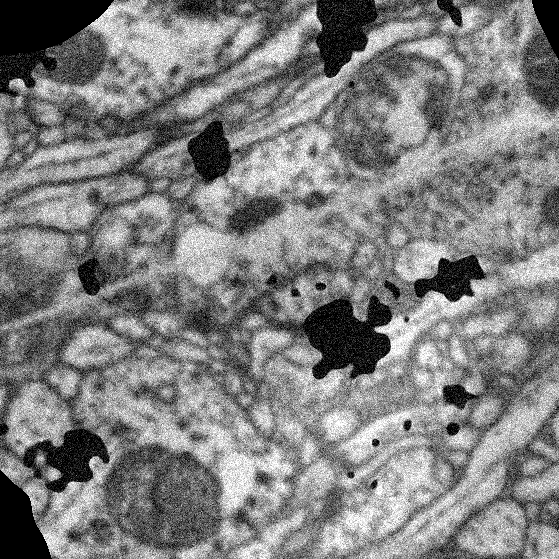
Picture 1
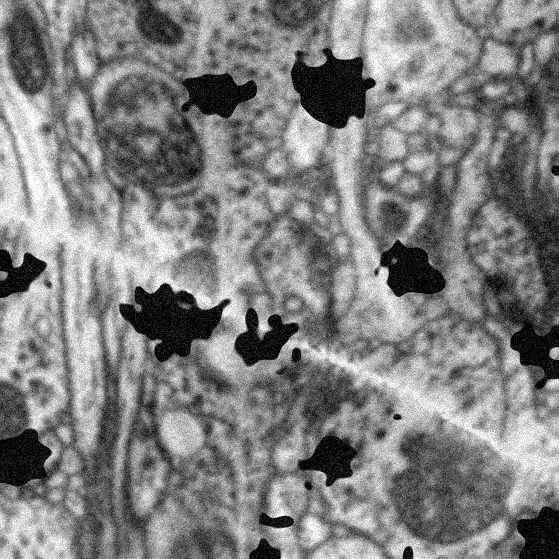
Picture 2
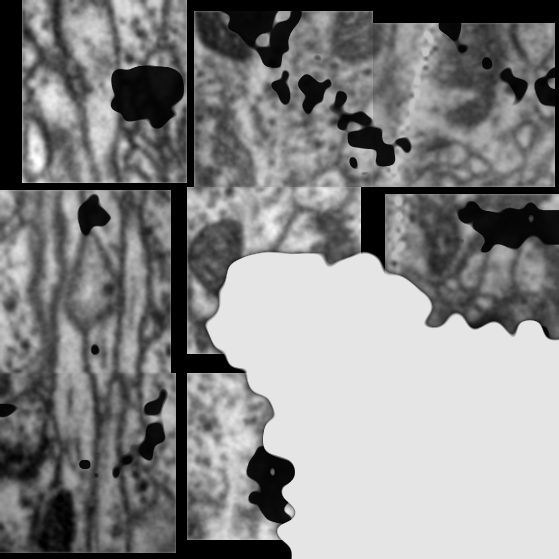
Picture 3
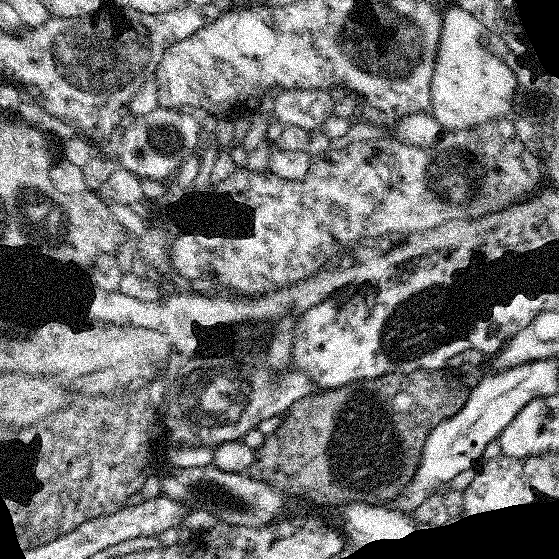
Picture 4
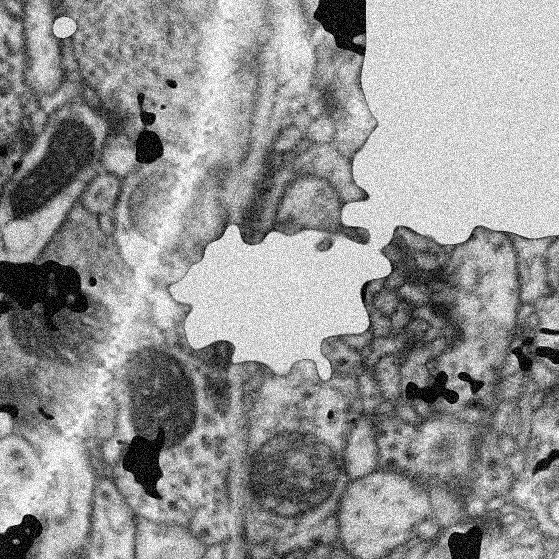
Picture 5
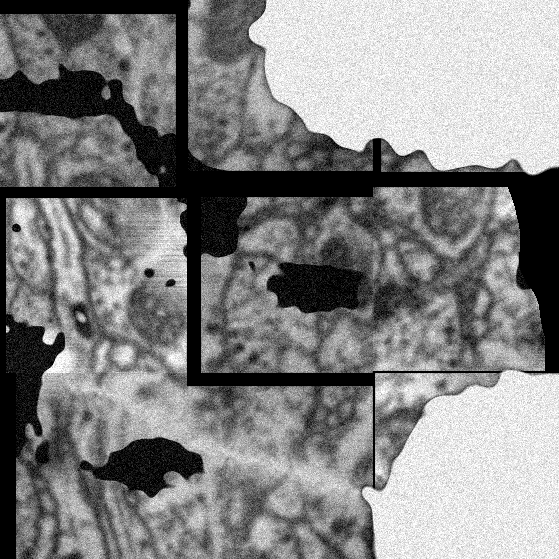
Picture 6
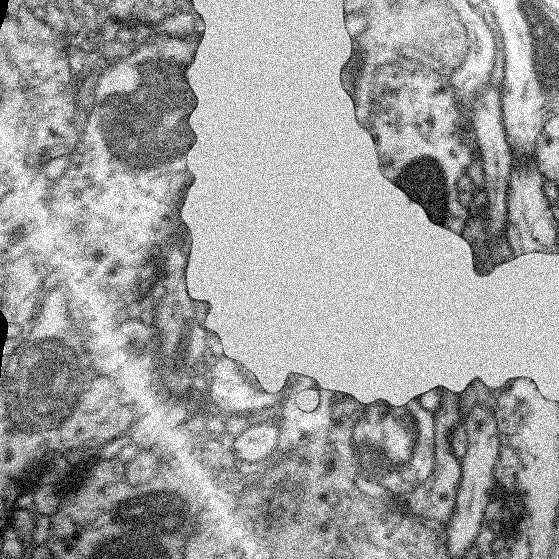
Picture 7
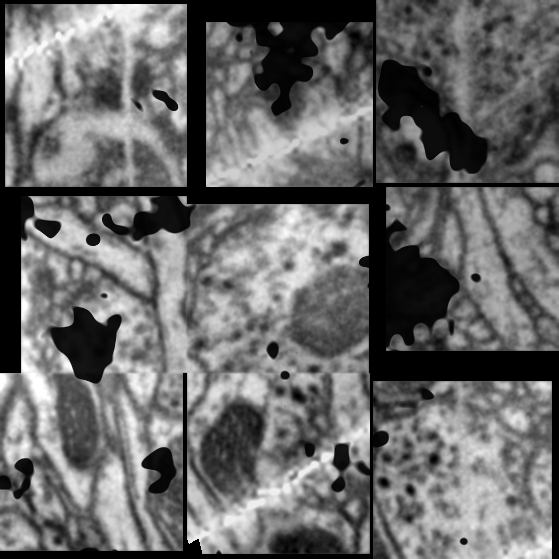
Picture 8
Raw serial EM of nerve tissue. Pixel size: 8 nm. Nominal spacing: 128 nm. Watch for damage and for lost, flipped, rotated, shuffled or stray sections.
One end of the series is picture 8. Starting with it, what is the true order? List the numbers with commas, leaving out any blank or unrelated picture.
8, 1, 2, 3, 6, 7, 4, 5

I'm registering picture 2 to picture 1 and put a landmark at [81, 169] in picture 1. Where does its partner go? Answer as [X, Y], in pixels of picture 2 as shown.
[117, 447]

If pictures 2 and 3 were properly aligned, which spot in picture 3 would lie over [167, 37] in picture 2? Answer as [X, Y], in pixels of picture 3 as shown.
[232, 52]

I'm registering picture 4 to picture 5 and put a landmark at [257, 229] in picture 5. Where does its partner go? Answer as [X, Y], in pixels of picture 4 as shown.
[235, 292]

